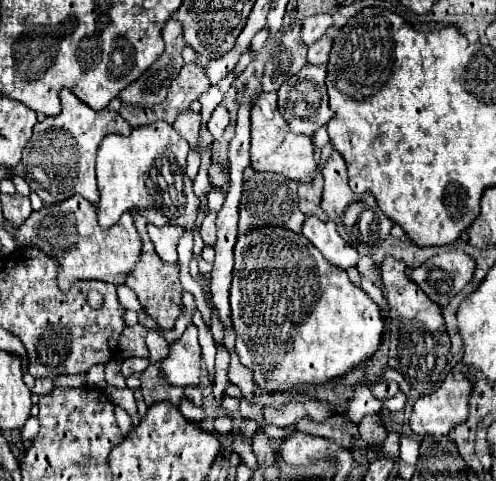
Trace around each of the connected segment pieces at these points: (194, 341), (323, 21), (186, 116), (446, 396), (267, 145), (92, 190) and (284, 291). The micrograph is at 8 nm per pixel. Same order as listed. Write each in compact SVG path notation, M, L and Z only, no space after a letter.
M188 325L182 339L168 347L168 357L160 361L160 373L170 385L198 385L200 383L200 365L202 351L198 343L196 325Z
M312 15L312 17L306 17L304 19L304 27L302 27L302 41L306 45L312 45L316 43L328 27L332 27L334 21L330 15Z
M182 111L174 121L174 129L190 143L190 147L196 153L200 153L200 125L202 125L202 117L200 113L194 111Z
M454 375L454 379L446 379L432 395L426 395L416 401L412 417L410 417L410 427L416 435L424 437L434 435L438 439L446 437L456 425L464 423L468 419L468 397L472 393L472 383L468 381L466 375Z
M260 93L252 105L252 167L254 171L280 173L292 181L306 183L314 179L314 169L318 167L316 149L310 135L296 135L286 125L286 119L278 113L276 93Z
M68 89L60 91L60 105L62 105L60 115L46 117L44 121L36 123L34 135L26 143L26 149L22 153L22 165L26 171L24 179L46 205L66 201L76 193L82 195L92 205L96 205L100 197L94 175L98 145L110 133L130 135L132 127L116 111L110 109L94 111L88 105L82 105L82 101Z
M254 229L246 235L238 235L238 243L234 247L234 259L236 259L236 265L234 265L234 279L232 279L232 289L230 289L230 305L232 305L230 319L232 319L232 327L236 331L236 353L240 357L240 363L244 367L252 369L256 385L264 393L284 393L284 391L296 391L302 385L332 383L332 381L344 377L346 373L350 373L352 369L360 367L362 363L366 363L380 349L380 343L384 337L384 321L382 321L380 307L374 305L374 301L360 287L350 283L346 271L334 269L332 265L328 265L324 261L322 253L318 253L318 249L314 249L314 245L310 245L310 241L306 241L306 237L292 233L288 229Z

